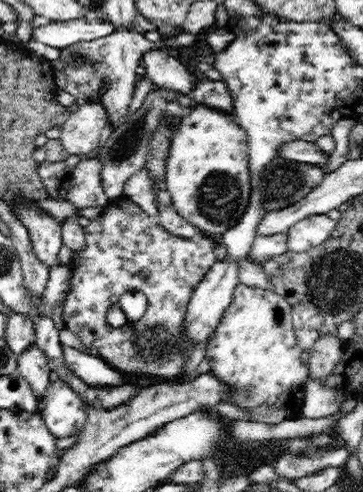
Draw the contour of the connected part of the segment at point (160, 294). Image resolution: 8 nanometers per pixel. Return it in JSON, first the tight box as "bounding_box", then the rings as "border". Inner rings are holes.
{"bounding_box":[62,197,217,379],"border":[[[117,197],[110,198],[106,206],[103,207],[100,215],[92,219],[84,229],[85,243],[80,250],[74,251],[73,260],[71,263],[71,281],[70,289],[67,294],[65,304],[62,305],[63,308],[63,322],[67,329],[70,329],[87,348],[93,348],[98,351],[98,356],[106,361],[113,368],[120,371],[122,374],[137,374],[137,373],[147,373],[149,375],[161,376],[161,378],[175,378],[180,379],[180,374],[183,374],[183,362],[185,356],[181,355],[181,350],[185,343],[185,336],[183,336],[183,323],[185,322],[185,317],[187,316],[187,306],[189,300],[191,299],[192,293],[194,292],[195,286],[203,279],[210,267],[217,261],[217,256],[214,254],[215,243],[211,240],[211,237],[205,235],[200,235],[196,239],[191,238],[190,240],[183,239],[173,235],[167,231],[163,226],[156,223],[155,219],[147,215],[141,206],[137,205],[135,202],[131,201],[127,197]],[[140,291],[144,293],[147,298],[147,311],[145,315],[139,319],[139,321],[127,322],[119,327],[113,327],[111,324],[107,323],[107,315],[109,307],[113,303],[118,303],[121,295],[123,293]]]}

